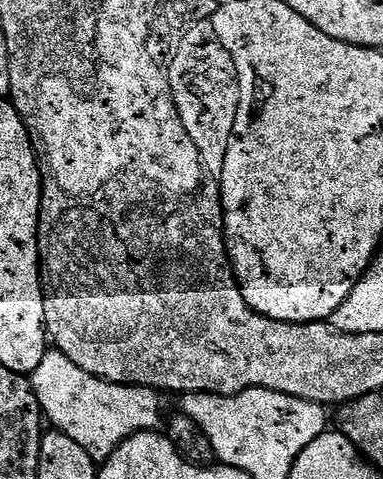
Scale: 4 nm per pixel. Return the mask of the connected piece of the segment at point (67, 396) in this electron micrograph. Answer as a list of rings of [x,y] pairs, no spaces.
[[[56,350],[46,351],[43,362],[31,373],[35,398],[39,398],[42,417],[56,431],[79,442],[95,462],[111,458],[117,447],[136,432],[157,430],[161,424],[162,393],[155,388],[132,388],[130,384],[107,382],[79,370],[71,358]]]

